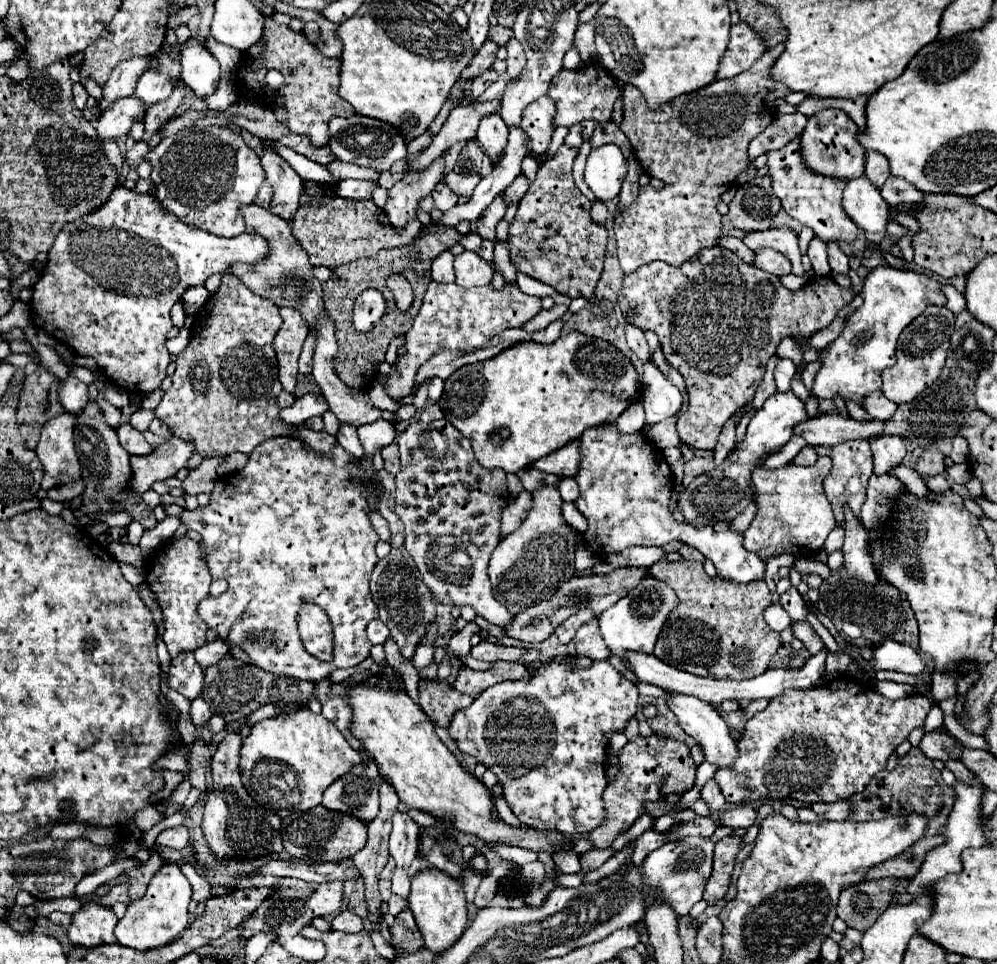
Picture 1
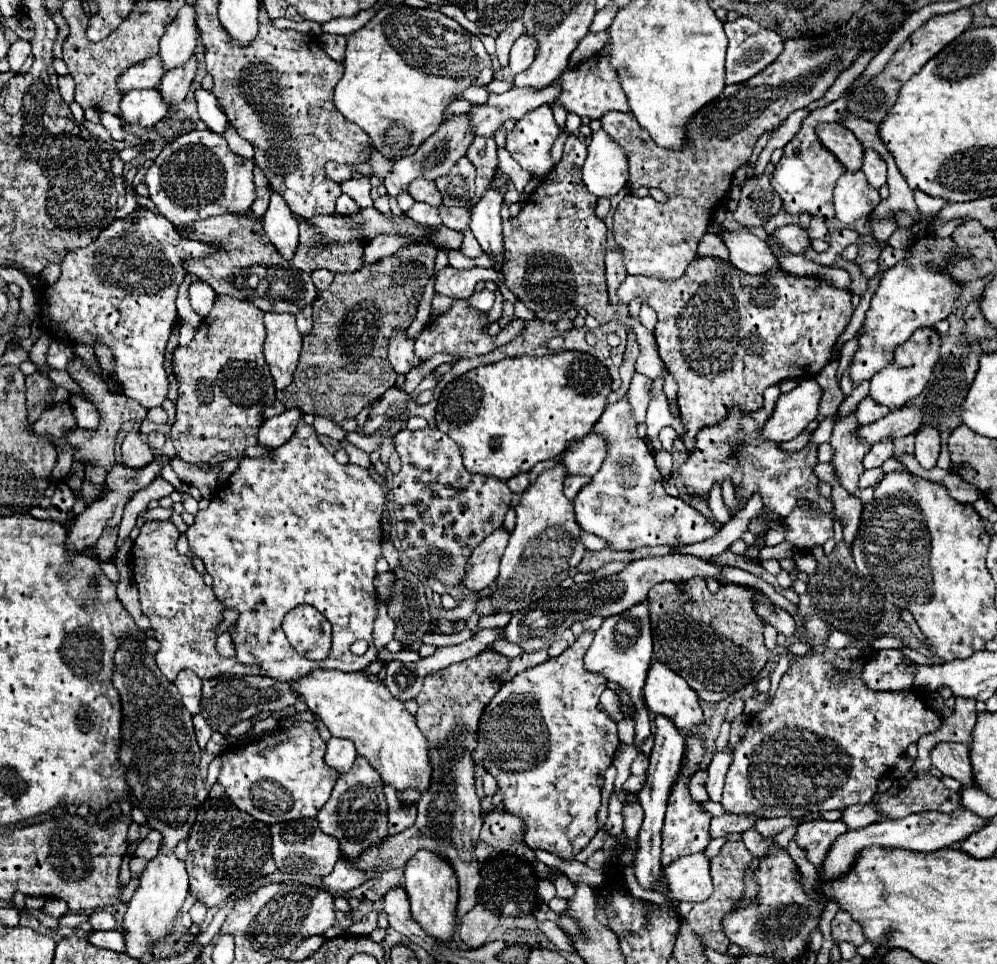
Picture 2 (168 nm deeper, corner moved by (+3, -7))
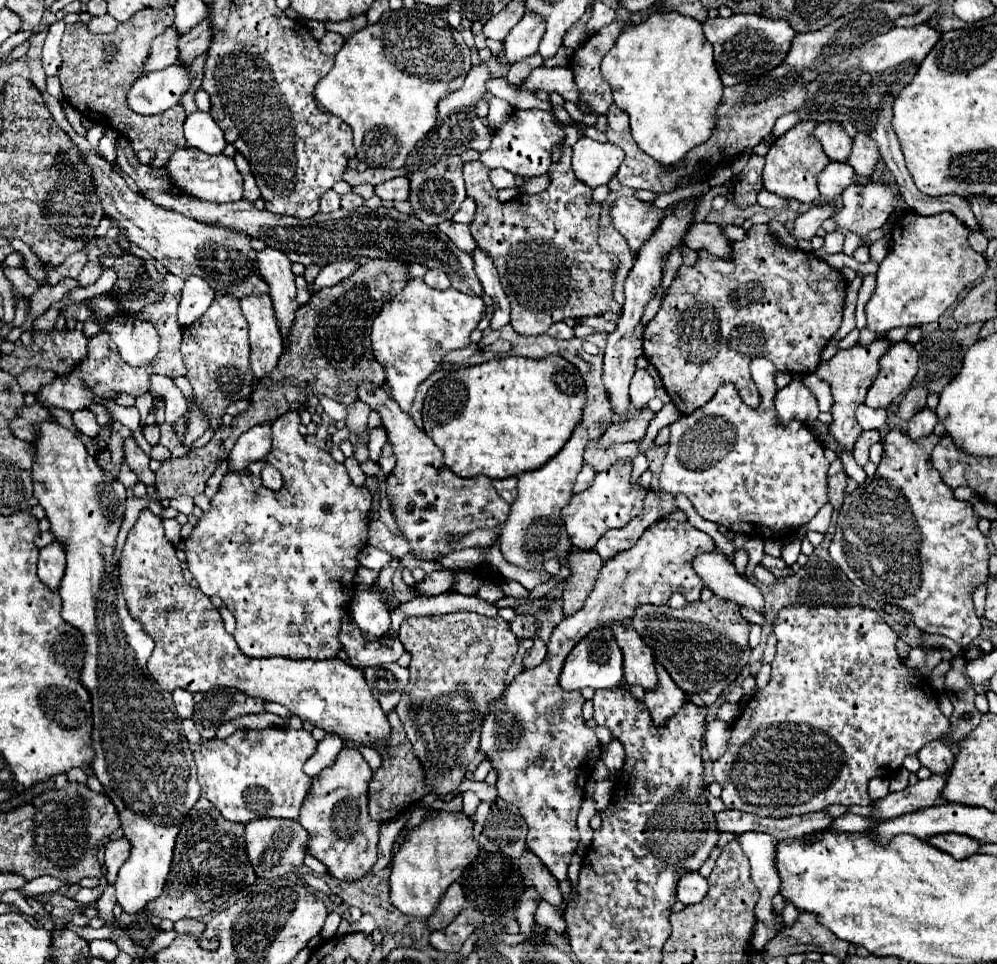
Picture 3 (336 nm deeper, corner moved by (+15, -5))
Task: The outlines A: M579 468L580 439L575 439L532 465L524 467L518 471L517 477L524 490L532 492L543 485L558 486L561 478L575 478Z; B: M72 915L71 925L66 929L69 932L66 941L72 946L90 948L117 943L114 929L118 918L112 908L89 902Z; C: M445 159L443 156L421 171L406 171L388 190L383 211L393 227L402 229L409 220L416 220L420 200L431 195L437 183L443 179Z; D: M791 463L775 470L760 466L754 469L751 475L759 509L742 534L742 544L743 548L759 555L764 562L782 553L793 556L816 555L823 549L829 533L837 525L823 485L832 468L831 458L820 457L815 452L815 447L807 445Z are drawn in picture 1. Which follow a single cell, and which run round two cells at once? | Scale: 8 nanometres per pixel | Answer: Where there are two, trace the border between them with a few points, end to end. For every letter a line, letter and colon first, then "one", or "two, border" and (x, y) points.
A: two, border (532, 465), (535, 469), (562, 477)
B: one
C: one
D: two, border (819, 456), (810, 465), (792, 464)

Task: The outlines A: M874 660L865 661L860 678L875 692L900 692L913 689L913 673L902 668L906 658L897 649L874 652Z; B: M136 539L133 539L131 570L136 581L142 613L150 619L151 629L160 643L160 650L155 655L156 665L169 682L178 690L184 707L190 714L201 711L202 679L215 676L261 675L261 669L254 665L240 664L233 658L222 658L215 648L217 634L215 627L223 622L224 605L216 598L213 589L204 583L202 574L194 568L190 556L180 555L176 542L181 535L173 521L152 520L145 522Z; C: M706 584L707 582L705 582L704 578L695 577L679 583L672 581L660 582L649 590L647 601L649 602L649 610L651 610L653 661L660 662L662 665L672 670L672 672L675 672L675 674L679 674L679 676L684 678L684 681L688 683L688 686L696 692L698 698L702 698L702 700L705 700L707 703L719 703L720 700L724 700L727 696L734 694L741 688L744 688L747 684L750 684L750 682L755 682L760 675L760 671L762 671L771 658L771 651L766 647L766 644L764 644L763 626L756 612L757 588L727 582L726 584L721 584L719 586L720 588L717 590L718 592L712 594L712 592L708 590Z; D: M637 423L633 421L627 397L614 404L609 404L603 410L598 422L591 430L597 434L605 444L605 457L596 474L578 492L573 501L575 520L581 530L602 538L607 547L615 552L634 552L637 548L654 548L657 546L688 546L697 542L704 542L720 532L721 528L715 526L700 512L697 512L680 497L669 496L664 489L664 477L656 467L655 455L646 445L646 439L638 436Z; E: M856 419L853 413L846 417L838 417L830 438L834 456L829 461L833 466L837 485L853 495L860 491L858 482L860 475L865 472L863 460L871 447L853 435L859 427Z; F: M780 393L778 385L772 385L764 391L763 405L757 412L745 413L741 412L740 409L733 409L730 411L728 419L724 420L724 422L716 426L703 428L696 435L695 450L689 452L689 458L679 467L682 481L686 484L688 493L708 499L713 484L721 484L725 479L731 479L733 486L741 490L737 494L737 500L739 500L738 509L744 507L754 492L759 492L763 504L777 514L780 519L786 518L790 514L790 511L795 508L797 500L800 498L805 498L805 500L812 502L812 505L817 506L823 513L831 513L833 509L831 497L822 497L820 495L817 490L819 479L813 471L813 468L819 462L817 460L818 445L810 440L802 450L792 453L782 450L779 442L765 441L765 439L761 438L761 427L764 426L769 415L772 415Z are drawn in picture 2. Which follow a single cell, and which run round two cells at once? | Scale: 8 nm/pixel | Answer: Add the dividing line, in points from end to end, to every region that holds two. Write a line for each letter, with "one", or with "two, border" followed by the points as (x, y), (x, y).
A: one
B: two, border (201, 679), (191, 669), (185, 668), (175, 676), (173, 681)
C: one
D: one
E: one
F: one

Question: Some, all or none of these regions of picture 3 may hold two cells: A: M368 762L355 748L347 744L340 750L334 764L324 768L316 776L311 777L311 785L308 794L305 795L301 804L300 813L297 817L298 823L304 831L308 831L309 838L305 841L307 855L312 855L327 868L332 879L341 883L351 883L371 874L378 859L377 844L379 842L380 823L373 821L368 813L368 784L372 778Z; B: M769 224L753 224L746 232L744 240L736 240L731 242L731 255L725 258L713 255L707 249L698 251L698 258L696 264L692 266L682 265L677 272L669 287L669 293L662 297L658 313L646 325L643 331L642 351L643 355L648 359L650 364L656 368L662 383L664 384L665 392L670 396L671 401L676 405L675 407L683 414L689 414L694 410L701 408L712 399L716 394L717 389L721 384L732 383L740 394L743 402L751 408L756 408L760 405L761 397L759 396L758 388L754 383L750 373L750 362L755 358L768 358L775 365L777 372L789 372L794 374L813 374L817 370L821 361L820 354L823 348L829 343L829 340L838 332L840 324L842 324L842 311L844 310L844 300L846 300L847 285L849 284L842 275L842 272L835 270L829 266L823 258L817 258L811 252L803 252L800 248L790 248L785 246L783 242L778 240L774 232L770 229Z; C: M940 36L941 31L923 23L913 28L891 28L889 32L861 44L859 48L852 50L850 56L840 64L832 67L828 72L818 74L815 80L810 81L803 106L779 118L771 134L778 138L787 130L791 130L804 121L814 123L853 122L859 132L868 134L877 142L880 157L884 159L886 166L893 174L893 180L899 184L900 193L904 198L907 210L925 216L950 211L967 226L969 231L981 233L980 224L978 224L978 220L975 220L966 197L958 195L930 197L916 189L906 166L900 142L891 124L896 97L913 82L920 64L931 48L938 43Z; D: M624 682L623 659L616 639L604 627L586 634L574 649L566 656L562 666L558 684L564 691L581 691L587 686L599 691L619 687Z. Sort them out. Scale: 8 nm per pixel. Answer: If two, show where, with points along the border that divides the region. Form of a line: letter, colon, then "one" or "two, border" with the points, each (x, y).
A: one
B: one
C: one
D: one

